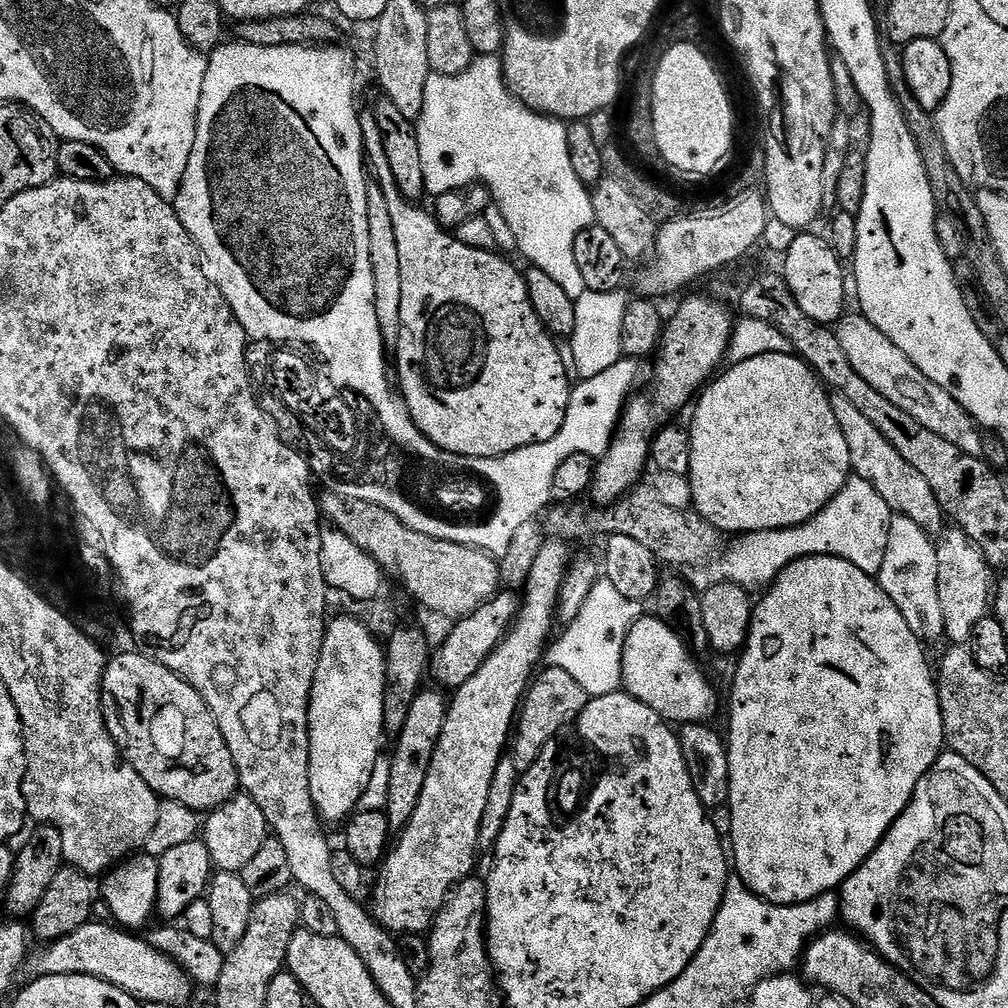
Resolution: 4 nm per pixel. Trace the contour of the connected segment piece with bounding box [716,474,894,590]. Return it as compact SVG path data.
M851 475L838 494L818 514L793 528L746 532L735 537L732 545L723 549L717 566L717 577L741 584L749 590L767 590L796 560L807 556L837 556L854 562L867 576L879 577L886 558L886 541L890 539L890 522L894 513L886 506L882 494L861 476Z

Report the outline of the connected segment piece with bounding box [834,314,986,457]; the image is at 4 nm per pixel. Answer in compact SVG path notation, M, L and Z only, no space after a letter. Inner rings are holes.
M844 314L841 316L834 331L838 343L846 353L846 359L849 360L850 366L854 366L856 373L865 382L870 382L870 386L874 386L874 390L878 390L878 394L882 394L882 398L894 402L894 406L906 410L906 414L912 415L921 426L926 426L926 430L934 430L934 434L946 438L946 442L958 446L958 450L966 450L966 454L983 457L986 436L980 425L972 421L970 414L966 414L966 410L962 410L962 406L958 406L958 402L954 402L954 398L950 398L950 394L946 394L946 390L942 390L942 386L938 386L938 382L930 382L930 378L926 378L926 374L922 374L922 370L918 370L918 366L914 366L914 362L910 362L910 358L906 358L906 354L902 354L902 350L898 350L898 346L894 346L894 342L890 342L890 338L886 338L886 334L882 334L882 330L878 330L878 326L874 326L874 322L867 320L863 314L855 315Z

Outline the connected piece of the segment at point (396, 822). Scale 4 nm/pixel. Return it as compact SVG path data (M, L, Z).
M425 687L414 698L406 726L402 726L400 735L395 737L396 749L390 753L390 798L386 798L384 811L388 813L388 825L396 834L405 828L410 818L414 818L414 810L418 810L418 798L422 798L422 786L426 786L426 774L430 774L430 762L434 758L438 738L442 738L442 725L446 722L449 697L431 687Z

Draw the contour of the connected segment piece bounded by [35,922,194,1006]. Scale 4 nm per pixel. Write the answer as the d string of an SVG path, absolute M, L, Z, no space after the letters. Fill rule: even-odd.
M89 922L83 924L74 934L66 934L66 938L53 940L40 952L40 957L36 960L36 972L42 976L57 976L58 974L82 974L83 976L93 976L99 980L110 982L118 986L124 992L130 993L135 1000L144 1004L148 1003L168 1003L171 1006L177 1004L188 1004L192 1000L192 990L194 984L189 979L187 973L171 958L164 956L148 944L147 939L138 937L128 930L121 930L108 922Z

